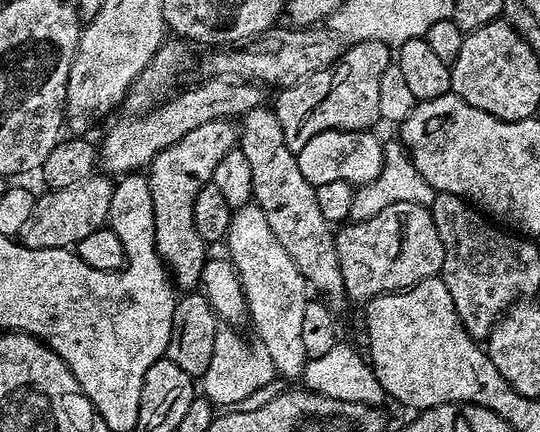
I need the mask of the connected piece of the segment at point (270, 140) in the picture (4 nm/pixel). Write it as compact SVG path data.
M271 107L254 108L239 117L238 150L246 154L254 203L262 210L262 214L266 214L266 222L270 222L270 230L274 230L274 238L282 242L286 254L294 258L294 266L298 266L305 281L315 291L317 288L321 292L317 293L323 297L328 307L339 310L346 304L346 293L333 225L326 218L322 218L315 187L306 182L296 161L296 153L290 150L290 146L286 146L282 122L278 122Z

